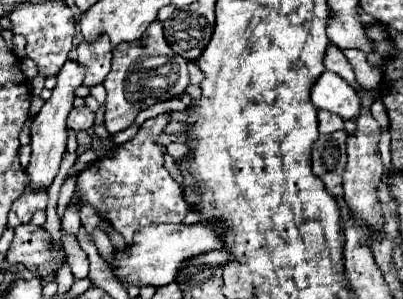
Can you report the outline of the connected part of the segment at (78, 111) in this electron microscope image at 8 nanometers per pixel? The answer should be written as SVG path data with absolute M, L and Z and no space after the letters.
M82 105L82 107L74 107L68 115L68 127L74 131L82 131L82 129L90 129L94 125L94 113Z

